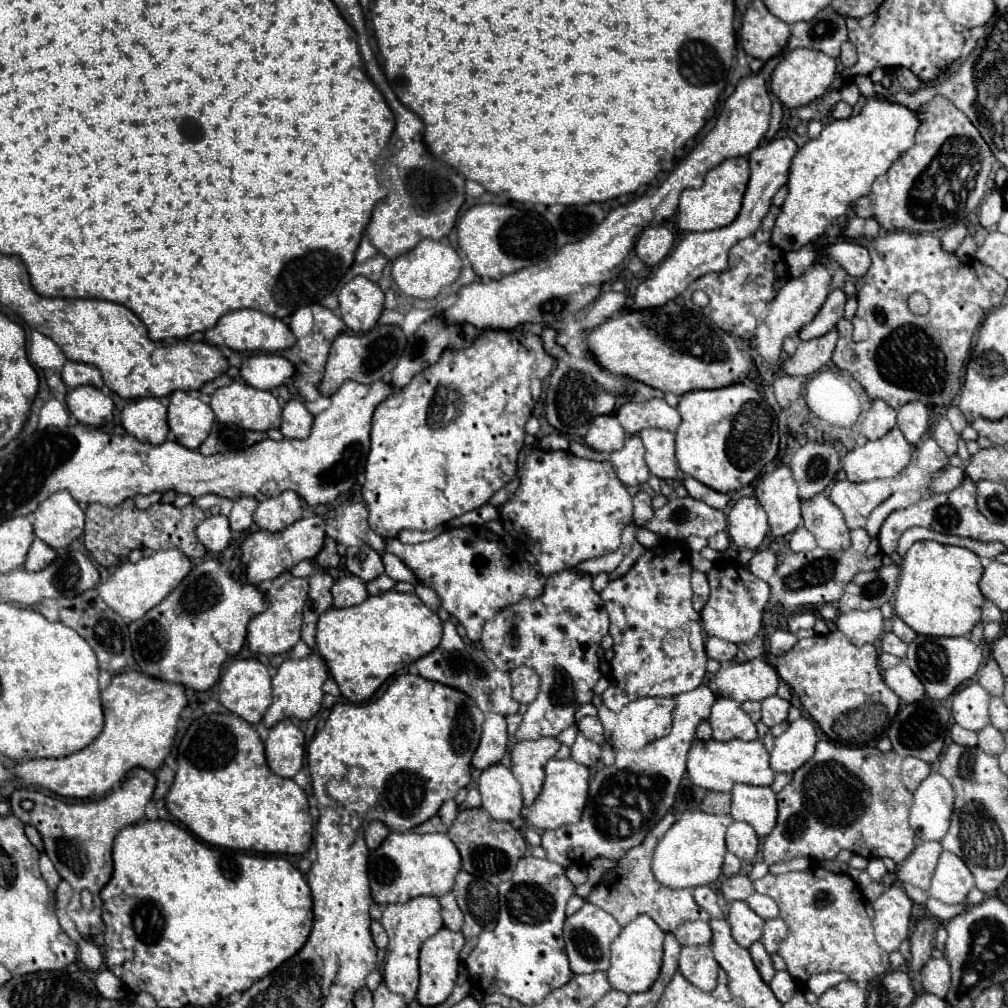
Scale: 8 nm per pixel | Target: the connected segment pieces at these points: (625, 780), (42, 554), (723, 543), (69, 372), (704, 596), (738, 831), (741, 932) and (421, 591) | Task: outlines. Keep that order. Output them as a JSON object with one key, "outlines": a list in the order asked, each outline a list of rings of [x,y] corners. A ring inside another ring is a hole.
{"outlines":[[[[699,685],[693,691],[677,695],[673,709],[673,729],[669,735],[651,741],[645,749],[631,751],[619,749],[611,767],[599,769],[591,779],[589,801],[579,823],[563,825],[543,831],[541,845],[547,851],[547,859],[567,865],[587,865],[593,857],[621,859],[631,847],[639,845],[647,831],[665,817],[675,803],[679,781],[687,771],[687,753],[697,741],[697,725],[711,715],[715,693],[707,685]],[[577,859],[577,861],[575,861]]],[[[35,537],[33,543],[31,543],[31,547],[29,547],[29,553],[27,553],[27,557],[25,557],[23,567],[25,567],[27,571],[39,571],[39,569],[43,569],[47,563],[51,563],[53,557],[55,557],[55,551],[53,551],[49,545],[45,545],[41,539]]],[[[725,531],[715,533],[715,535],[713,535],[713,537],[709,537],[707,541],[709,541],[709,547],[711,547],[711,549],[715,549],[715,551],[725,551],[725,549],[729,547],[729,537],[727,537],[727,533],[725,533]]],[[[67,361],[65,367],[61,369],[61,379],[67,387],[77,387],[77,385],[93,385],[97,389],[103,387],[101,371],[95,365],[81,361]]],[[[693,571],[691,585],[693,585],[693,607],[695,607],[695,611],[701,611],[703,605],[707,603],[707,599],[709,599],[707,575],[701,573],[701,571]]],[[[733,821],[727,827],[727,849],[741,861],[753,861],[759,853],[759,837],[749,823]]],[[[733,901],[729,903],[727,921],[731,925],[733,939],[741,947],[749,947],[763,935],[763,919],[745,903],[745,901]]],[[[419,583],[419,585],[415,587],[415,593],[417,593],[417,595],[421,597],[421,601],[423,601],[425,605],[429,605],[431,609],[437,611],[437,609],[441,607],[441,599],[439,599],[437,593],[433,593],[433,589],[429,589],[427,585],[421,585],[421,583]]]]}

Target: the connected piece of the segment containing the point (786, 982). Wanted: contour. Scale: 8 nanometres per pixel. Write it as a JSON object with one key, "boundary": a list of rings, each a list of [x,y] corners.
{"boundary":[[[777,971],[777,973],[775,973],[775,977],[771,979],[769,987],[771,987],[773,995],[775,995],[781,1003],[785,1003],[785,1001],[789,1001],[789,999],[791,999],[791,995],[795,993],[797,983],[793,981],[793,977],[791,977],[787,971]]]}

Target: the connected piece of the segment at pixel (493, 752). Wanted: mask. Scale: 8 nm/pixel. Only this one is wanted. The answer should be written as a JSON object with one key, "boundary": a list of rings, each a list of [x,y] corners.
{"boundary":[[[487,713],[481,733],[481,743],[473,755],[473,765],[477,769],[487,769],[489,765],[495,765],[501,761],[507,749],[507,721],[499,713]]]}

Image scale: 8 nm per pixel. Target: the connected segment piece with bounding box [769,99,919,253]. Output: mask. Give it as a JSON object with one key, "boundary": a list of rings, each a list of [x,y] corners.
{"boundary":[[[867,99],[855,117],[835,119],[825,125],[821,135],[799,147],[791,161],[789,193],[781,205],[769,243],[777,245],[783,253],[799,251],[813,243],[813,239],[847,211],[849,203],[867,195],[873,181],[915,143],[917,127],[917,111],[879,99]]]}

